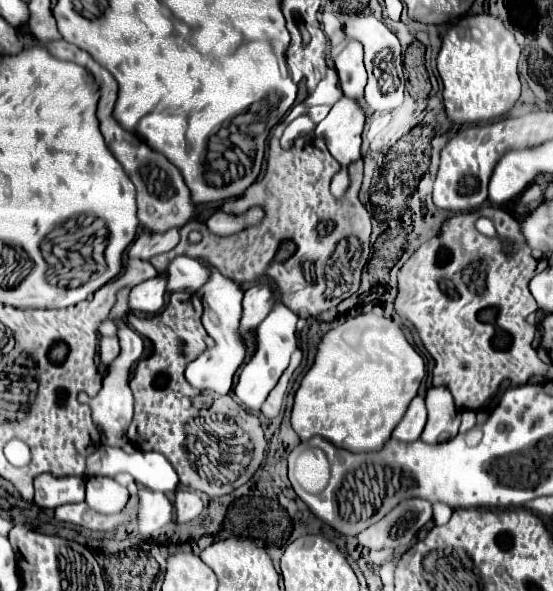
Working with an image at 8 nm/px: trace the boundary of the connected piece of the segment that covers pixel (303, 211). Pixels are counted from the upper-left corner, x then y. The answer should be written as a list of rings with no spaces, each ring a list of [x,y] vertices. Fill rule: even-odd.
[[[313,136],[299,138],[291,150],[283,150],[277,138],[269,142],[269,160],[265,176],[255,182],[239,200],[227,200],[227,206],[233,212],[247,212],[253,206],[263,208],[265,216],[255,226],[243,228],[231,236],[215,236],[207,232],[203,222],[191,220],[181,228],[181,242],[167,254],[155,256],[151,264],[159,274],[165,274],[169,262],[175,256],[205,256],[219,272],[231,278],[237,284],[255,282],[263,278],[271,278],[277,284],[281,294],[281,302],[293,310],[299,318],[319,316],[321,312],[331,308],[331,300],[325,298],[327,278],[325,264],[333,254],[339,240],[349,238],[353,232],[359,232],[359,240],[367,242],[371,236],[371,218],[365,206],[359,202],[359,188],[363,180],[363,162],[355,162],[349,166],[351,184],[345,196],[335,198],[329,190],[329,180],[341,170],[341,164],[327,152],[319,150],[313,144]],[[191,230],[199,230],[203,240],[199,244],[191,244],[187,240]],[[291,242],[295,246],[293,254],[285,260],[277,260],[277,252],[281,244]]]

